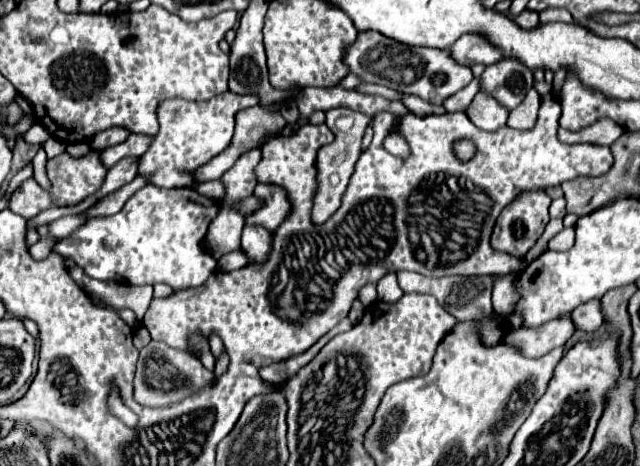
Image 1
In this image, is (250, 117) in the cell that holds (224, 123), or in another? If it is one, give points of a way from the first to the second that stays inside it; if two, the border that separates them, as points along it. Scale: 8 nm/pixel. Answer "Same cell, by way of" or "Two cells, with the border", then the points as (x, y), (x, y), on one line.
Two cells, with the border (196, 182), (194, 173), (204, 167), (205, 164), (213, 161), (213, 158), (223, 152), (231, 143), (235, 133), (237, 112), (260, 104)

